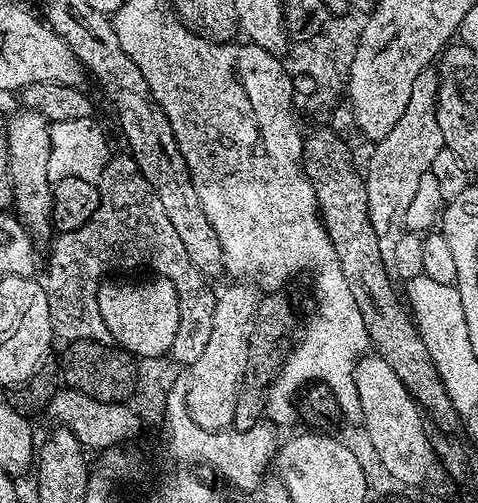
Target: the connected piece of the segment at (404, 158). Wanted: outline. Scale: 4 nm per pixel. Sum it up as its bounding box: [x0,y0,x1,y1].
[363,69,443,261]

